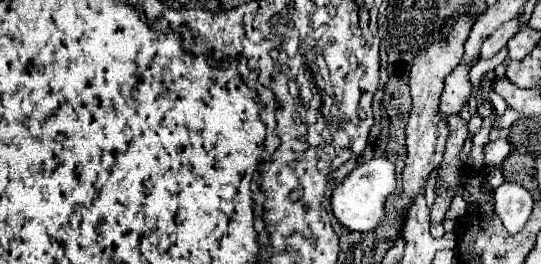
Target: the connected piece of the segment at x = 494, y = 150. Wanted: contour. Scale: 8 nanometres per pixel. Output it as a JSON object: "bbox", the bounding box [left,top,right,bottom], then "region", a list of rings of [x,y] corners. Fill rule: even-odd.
{"bbox":[484,139,510,167],"region":[[[498,139],[498,141],[488,141],[484,145],[484,163],[488,167],[498,167],[504,157],[510,153],[510,143],[506,139]]]}

